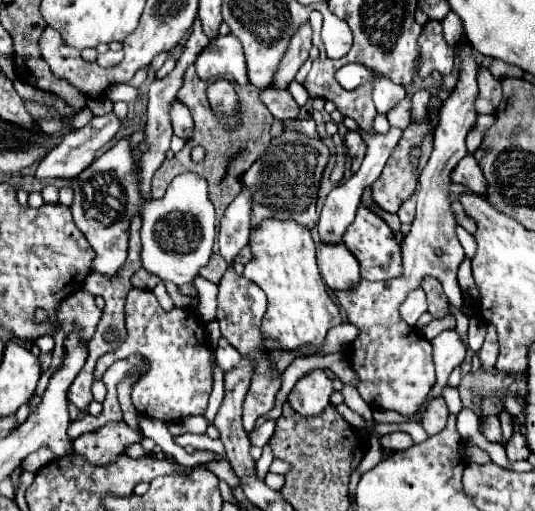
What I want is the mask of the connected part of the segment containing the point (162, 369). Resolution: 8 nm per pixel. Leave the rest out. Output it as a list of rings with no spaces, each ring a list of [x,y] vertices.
[[[133,287],[125,299],[125,325],[127,341],[119,351],[105,353],[97,361],[93,377],[101,379],[105,370],[117,359],[125,359],[131,353],[141,353],[149,361],[149,371],[131,387],[131,401],[135,409],[145,417],[161,419],[165,423],[189,415],[203,415],[213,387],[213,351],[207,345],[205,325],[199,323],[199,317],[183,307],[163,311],[151,291]]]

